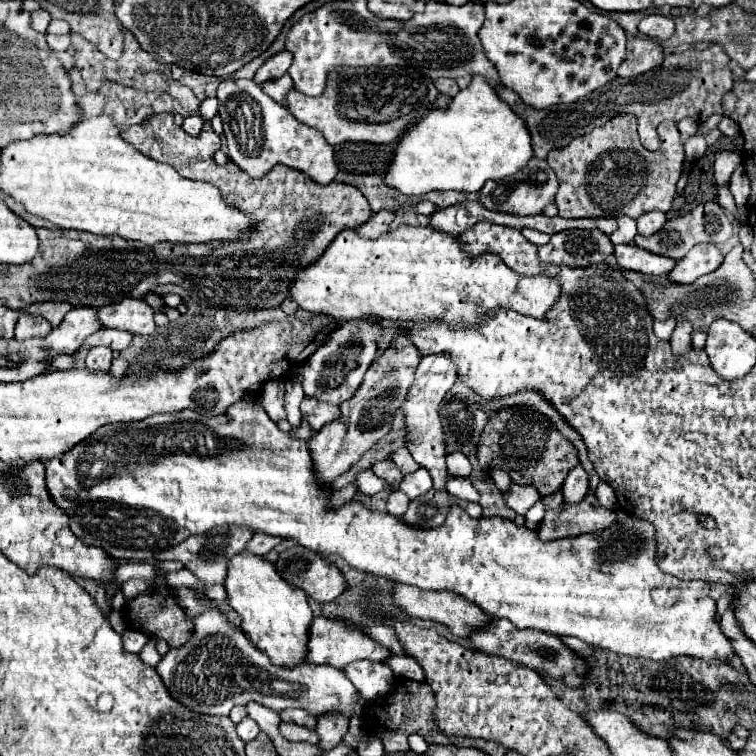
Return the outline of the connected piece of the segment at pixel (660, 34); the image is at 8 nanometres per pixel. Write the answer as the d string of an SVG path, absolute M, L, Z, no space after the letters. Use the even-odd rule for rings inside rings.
M652 14L652 16L646 16L640 24L638 24L638 30L640 34L644 36L650 36L650 38L656 38L656 40L668 40L672 34L674 34L674 22L666 16L660 16L660 14Z

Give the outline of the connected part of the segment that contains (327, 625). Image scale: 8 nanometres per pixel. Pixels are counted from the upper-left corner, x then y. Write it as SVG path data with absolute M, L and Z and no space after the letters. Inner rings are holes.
M314 618L310 628L308 628L306 648L308 648L308 652L306 652L308 662L328 664L334 668L344 668L346 664L350 664L354 660L364 660L364 658L384 662L390 656L390 652L384 646L380 646L378 642L360 634L358 630L350 630L342 620L336 620L336 618Z

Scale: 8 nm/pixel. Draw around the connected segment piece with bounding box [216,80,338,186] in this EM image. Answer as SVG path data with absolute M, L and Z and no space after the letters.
M222 80L216 98L220 102L218 114L224 122L228 158L246 174L262 178L276 164L284 164L306 174L320 186L334 182L338 168L332 146L322 140L320 132L314 132L314 128L298 122L286 106L264 94L254 80Z

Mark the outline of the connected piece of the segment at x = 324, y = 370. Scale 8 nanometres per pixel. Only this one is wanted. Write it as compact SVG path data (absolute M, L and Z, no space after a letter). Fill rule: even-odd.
M350 320L346 328L338 328L338 332L330 336L330 344L318 348L318 352L314 352L310 360L306 360L306 368L302 366L304 396L332 404L350 400L364 382L364 374L376 356L374 336L378 336L378 328L370 328L370 324L354 324Z

